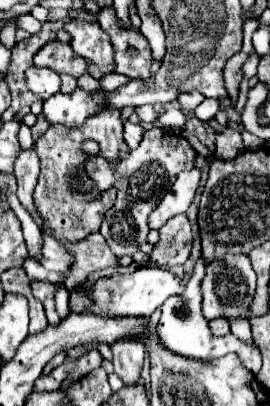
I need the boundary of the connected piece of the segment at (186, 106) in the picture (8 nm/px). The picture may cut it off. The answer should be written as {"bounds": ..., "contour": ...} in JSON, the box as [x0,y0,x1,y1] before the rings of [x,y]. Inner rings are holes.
{"bounds":[178,91,204,111],"contour":[[[190,91],[190,93],[180,93],[178,101],[184,111],[194,111],[204,101],[204,97],[198,91]]]}

